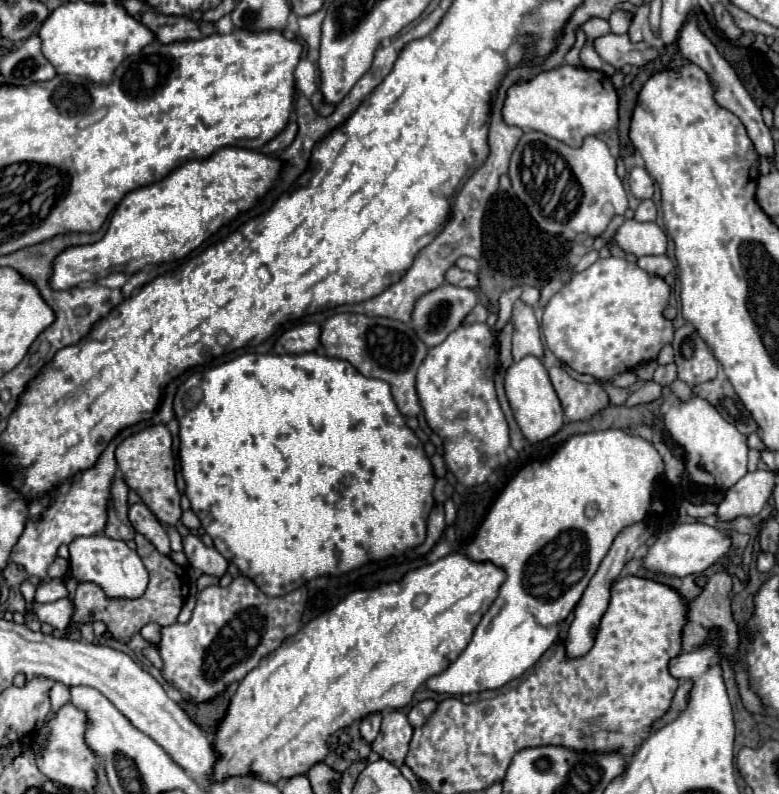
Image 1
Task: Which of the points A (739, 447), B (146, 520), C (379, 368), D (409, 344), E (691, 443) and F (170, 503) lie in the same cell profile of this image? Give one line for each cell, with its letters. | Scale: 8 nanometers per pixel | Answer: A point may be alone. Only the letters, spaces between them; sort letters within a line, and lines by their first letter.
A E
B
C D
F

